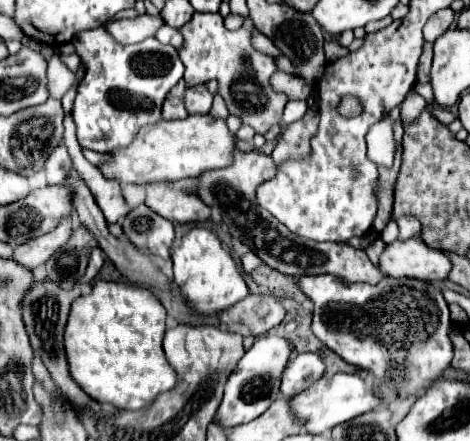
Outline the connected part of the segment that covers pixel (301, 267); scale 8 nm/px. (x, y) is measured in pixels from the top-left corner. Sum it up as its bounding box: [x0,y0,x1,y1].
[196,151,382,285]

